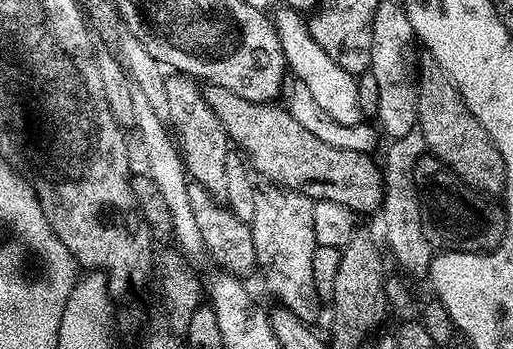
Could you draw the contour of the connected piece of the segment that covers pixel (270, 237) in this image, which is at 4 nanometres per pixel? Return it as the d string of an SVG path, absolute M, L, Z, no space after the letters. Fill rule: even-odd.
M263 182L256 193L256 206L249 224L255 245L257 270L262 270L266 287L279 299L285 310L291 311L301 323L314 325L318 310L324 307L316 293L316 281L312 277L312 253L315 249L312 229L312 209L315 200L279 187L277 183Z

